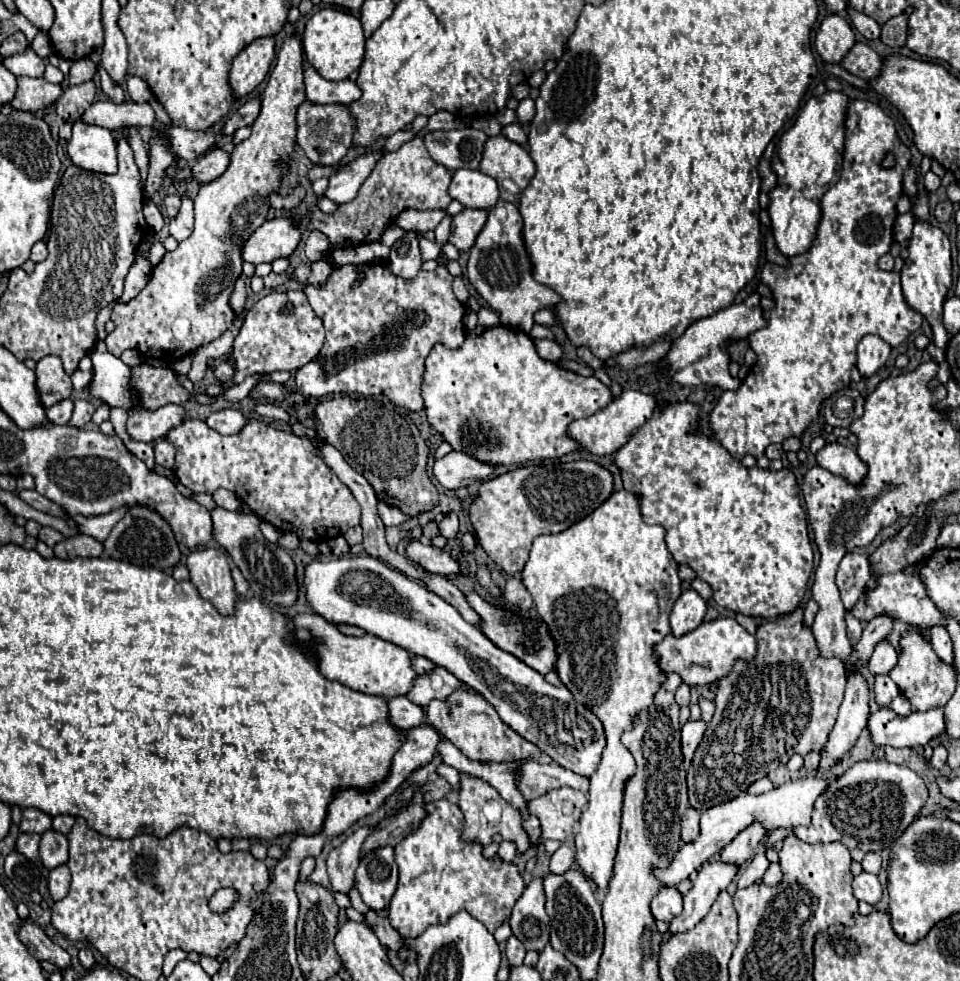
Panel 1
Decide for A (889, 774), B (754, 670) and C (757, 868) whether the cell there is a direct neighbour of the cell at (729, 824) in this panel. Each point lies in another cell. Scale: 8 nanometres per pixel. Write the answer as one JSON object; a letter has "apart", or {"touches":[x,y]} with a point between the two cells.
{"A":{"touches":[812,809]},"B":{"touches":[724,802]},"C":"apart"}

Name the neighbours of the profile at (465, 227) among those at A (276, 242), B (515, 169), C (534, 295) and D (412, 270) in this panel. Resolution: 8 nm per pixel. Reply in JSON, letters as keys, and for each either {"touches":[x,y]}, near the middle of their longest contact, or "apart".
{"A":"apart","B":"apart","C":{"touches":[479,231]},"D":"apart"}

